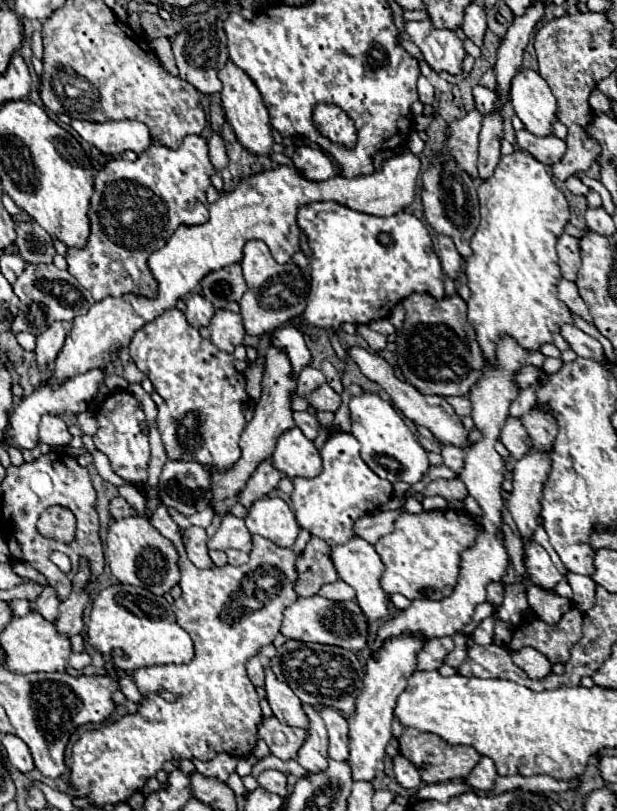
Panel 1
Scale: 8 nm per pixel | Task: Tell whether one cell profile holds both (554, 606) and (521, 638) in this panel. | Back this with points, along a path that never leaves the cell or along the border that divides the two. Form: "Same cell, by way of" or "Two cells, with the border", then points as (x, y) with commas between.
Two cells, with the border (535, 617), (540, 618), (546, 624), (557, 624), (562, 619), (562, 616), (573, 607)

